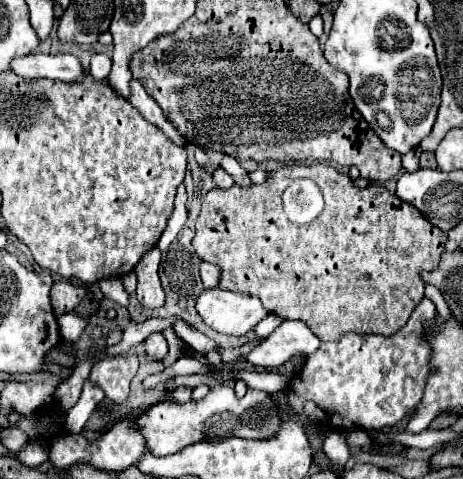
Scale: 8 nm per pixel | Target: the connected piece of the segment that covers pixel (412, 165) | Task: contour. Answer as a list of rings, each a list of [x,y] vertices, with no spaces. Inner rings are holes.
[[[417,146],[417,148],[413,148],[409,154],[405,154],[405,156],[403,156],[403,162],[401,162],[401,164],[403,164],[403,170],[407,172],[419,170],[419,156],[421,156],[421,152],[423,152],[423,150]]]

